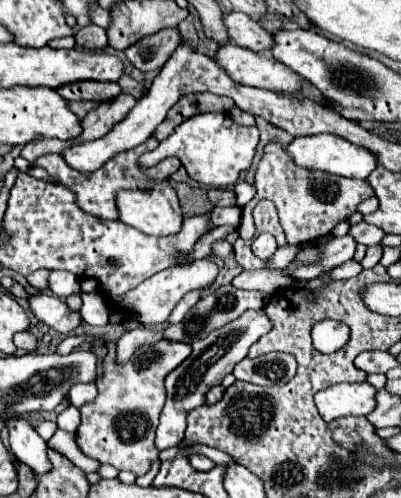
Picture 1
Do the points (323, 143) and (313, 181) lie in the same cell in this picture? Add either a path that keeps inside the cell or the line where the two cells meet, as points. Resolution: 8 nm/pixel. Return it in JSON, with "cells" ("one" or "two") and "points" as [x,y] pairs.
{"cells":"two","points":[[284,147],[291,160],[301,168],[324,172],[330,175],[354,178],[360,181],[366,179]]}

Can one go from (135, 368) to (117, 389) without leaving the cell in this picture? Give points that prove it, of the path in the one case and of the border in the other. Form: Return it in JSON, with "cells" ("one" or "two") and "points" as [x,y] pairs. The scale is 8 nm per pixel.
{"cells":"one","points":[[130,382]]}

